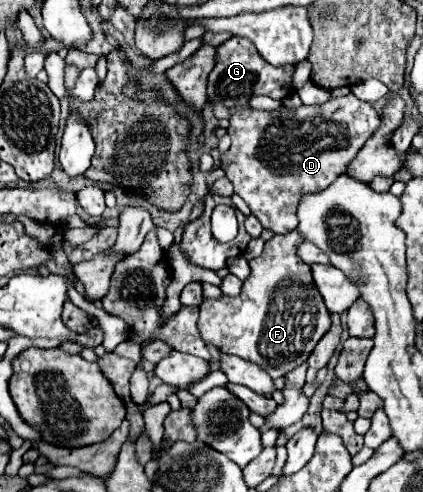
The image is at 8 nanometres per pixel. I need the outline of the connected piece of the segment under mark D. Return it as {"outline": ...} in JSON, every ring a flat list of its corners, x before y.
{"outline":[[352,93,346,97,330,97,322,105,302,105,298,109,282,107,278,111,260,111,244,107,230,117,228,135,232,145,228,153,222,155,220,167,232,181,234,193,248,203,252,215,258,217,264,229,270,229,272,233,288,233,298,225,296,207,300,195,326,189,342,171,348,169,348,163,356,157,360,147,364,147,364,143,376,133,376,127,380,127,380,115,370,103,360,101]]}

